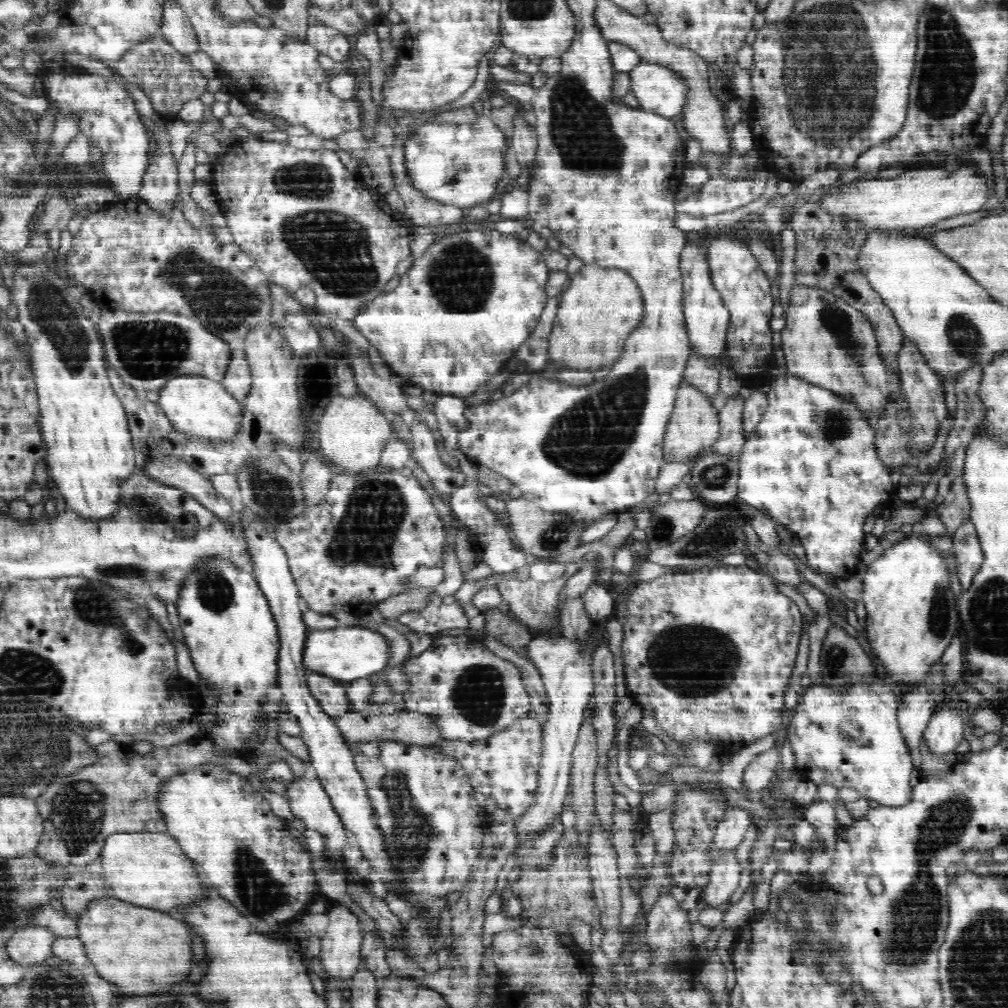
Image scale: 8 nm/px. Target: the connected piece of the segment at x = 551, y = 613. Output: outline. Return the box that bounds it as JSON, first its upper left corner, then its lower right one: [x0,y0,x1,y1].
[496,555,599,635]

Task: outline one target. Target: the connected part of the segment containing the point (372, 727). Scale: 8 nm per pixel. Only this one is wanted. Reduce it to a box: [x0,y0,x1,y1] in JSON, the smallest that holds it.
[334,710,442,747]

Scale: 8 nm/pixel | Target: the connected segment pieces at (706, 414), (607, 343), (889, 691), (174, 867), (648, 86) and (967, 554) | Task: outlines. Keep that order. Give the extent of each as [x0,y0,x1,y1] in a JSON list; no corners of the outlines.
[[663,378,720,463],[549,264,644,371],[788,677,916,807],[97,832,206,912],[629,61,688,121],[952,524,984,590]]

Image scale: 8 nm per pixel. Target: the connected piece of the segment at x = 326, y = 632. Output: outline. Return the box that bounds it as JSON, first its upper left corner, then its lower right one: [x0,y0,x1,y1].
[303,625,391,682]

